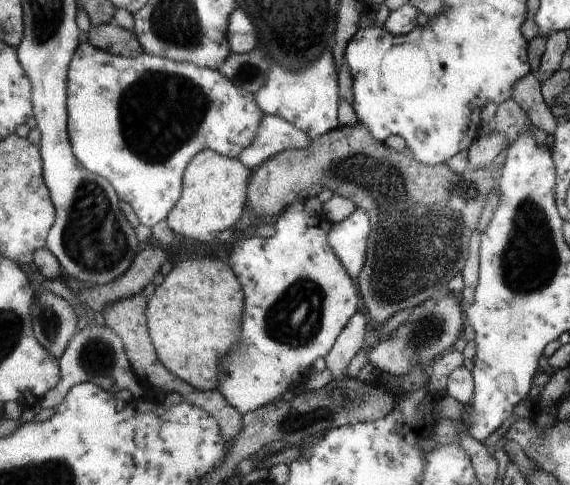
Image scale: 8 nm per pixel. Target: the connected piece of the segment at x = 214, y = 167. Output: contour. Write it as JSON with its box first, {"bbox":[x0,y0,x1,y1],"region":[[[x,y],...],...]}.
{"bbox":[167,150,254,243],"region":[[[202,150],[193,157],[188,164],[185,175],[183,177],[183,195],[177,206],[169,213],[167,222],[170,229],[175,234],[194,239],[194,241],[202,241],[202,243],[212,243],[220,237],[220,233],[224,233],[226,229],[232,229],[234,225],[242,219],[244,211],[246,211],[246,203],[249,197],[249,183],[251,181],[254,170],[250,169],[242,160],[234,159],[214,150]]]}

